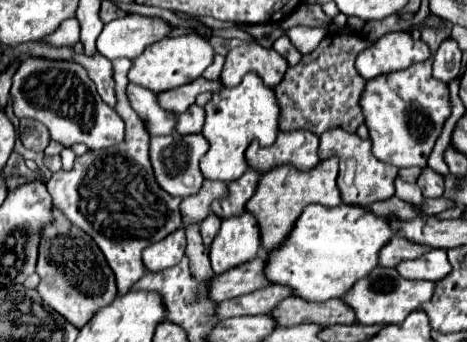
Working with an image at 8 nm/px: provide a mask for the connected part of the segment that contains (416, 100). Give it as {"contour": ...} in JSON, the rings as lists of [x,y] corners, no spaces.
{"contour":[[[431,59],[407,67],[407,71],[397,71],[367,81],[361,95],[361,107],[373,141],[373,155],[379,161],[391,163],[399,169],[427,167],[429,153],[443,129],[445,119],[451,115],[449,87],[431,77]]]}

